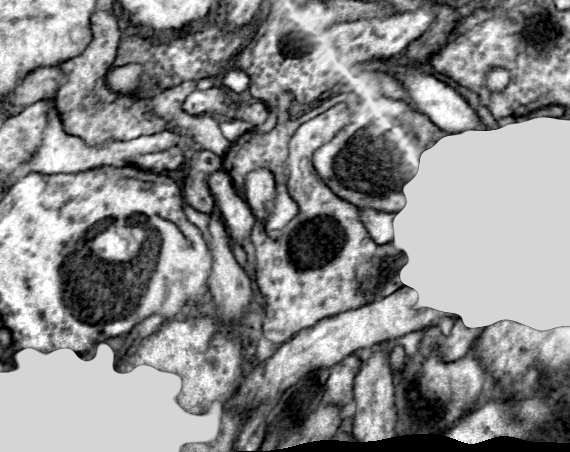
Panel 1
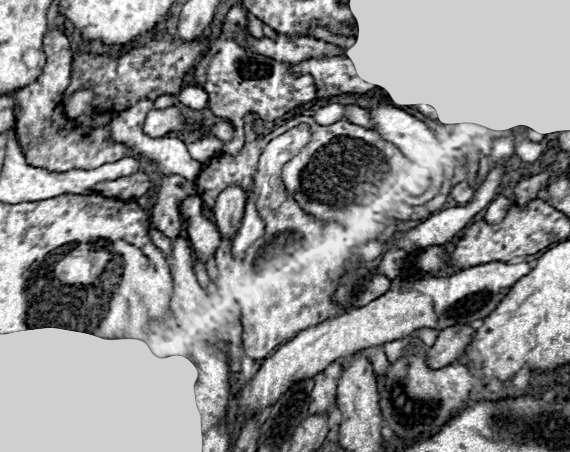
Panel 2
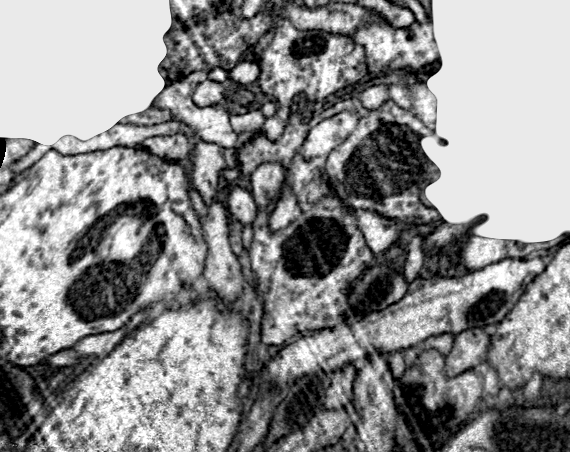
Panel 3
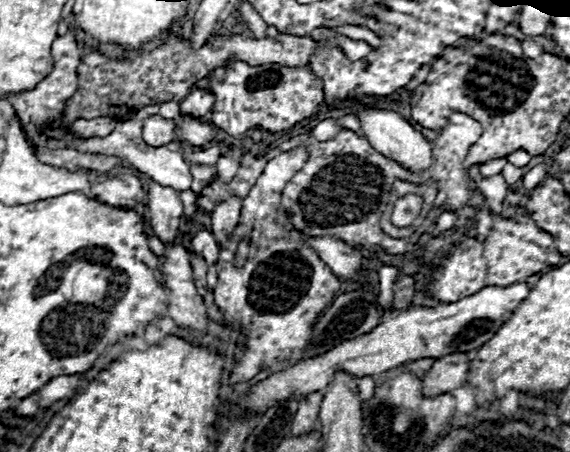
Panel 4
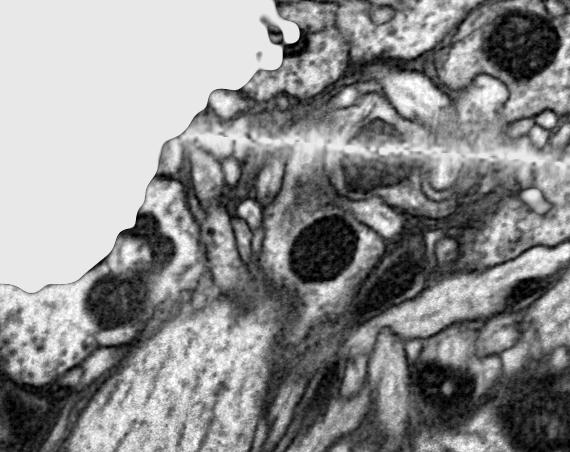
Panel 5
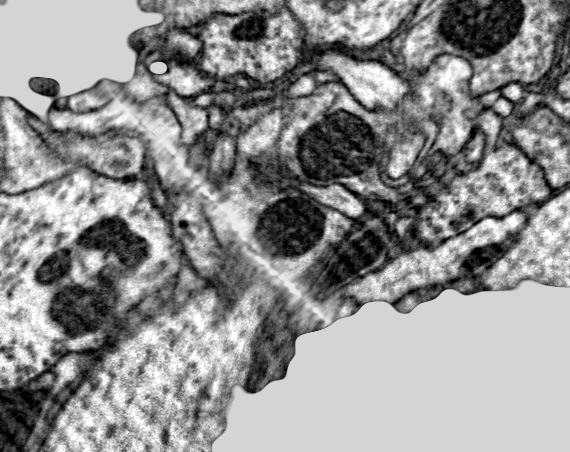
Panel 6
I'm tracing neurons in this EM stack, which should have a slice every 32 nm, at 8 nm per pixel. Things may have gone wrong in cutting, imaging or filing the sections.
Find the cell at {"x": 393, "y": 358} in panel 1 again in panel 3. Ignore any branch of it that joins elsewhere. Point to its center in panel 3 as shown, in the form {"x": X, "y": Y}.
{"x": 397, "y": 360}

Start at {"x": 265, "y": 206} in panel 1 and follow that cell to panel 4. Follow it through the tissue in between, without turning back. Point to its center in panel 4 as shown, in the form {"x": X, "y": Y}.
{"x": 226, "y": 217}

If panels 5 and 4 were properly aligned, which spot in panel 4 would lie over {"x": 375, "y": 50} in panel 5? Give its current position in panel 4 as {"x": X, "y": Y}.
{"x": 350, "y": 85}

